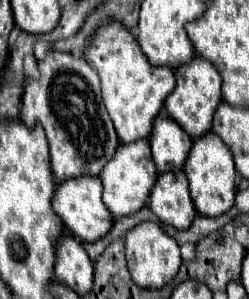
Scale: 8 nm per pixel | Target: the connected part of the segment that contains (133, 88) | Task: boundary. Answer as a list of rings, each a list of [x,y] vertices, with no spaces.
[[[105,22],[91,38],[85,60],[97,70],[101,78],[101,92],[107,112],[115,124],[121,142],[135,142],[139,138],[149,138],[153,122],[163,108],[165,98],[175,88],[175,74],[167,66],[151,66],[137,46],[137,40],[129,30],[117,26],[117,22]]]

